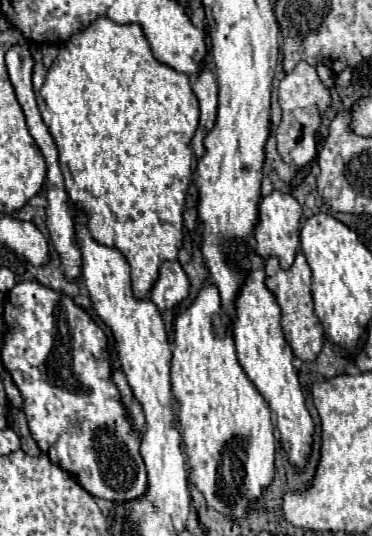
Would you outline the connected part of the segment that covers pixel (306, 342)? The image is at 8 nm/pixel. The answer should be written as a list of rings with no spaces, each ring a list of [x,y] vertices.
[[[302,253],[296,255],[296,261],[292,263],[290,269],[282,269],[278,257],[268,257],[266,259],[266,285],[268,289],[276,295],[276,301],[282,309],[282,331],[286,341],[290,343],[294,355],[302,361],[312,361],[320,353],[324,345],[324,329],[322,323],[318,321],[314,313],[314,303],[312,303],[312,291],[310,291],[310,279],[312,271]]]

